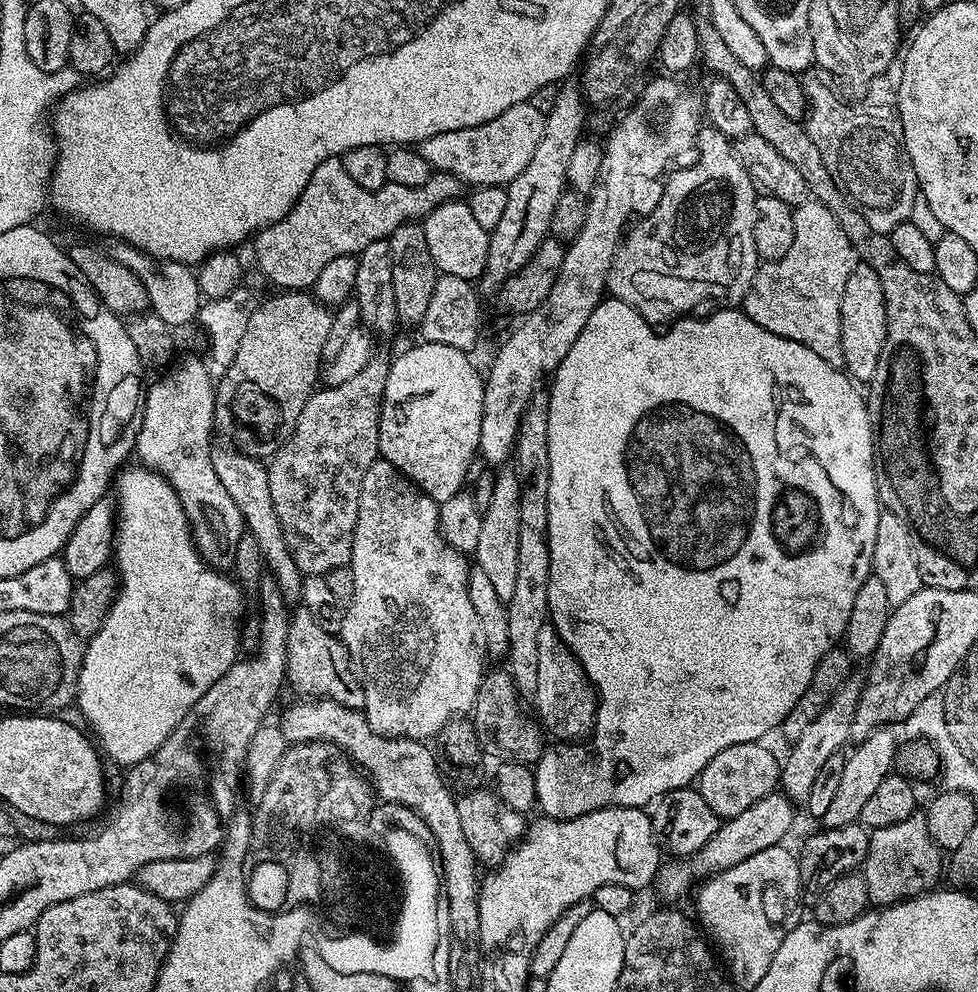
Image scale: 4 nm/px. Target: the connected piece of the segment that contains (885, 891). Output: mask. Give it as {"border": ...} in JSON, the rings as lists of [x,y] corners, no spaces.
{"border":[[[914,814],[894,822],[894,826],[882,826],[868,833],[868,849],[862,865],[869,901],[876,906],[897,904],[933,891],[940,880],[940,856],[942,849],[930,838],[928,817]]]}

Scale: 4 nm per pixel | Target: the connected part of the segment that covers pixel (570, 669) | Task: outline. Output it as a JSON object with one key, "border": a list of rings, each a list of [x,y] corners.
{"border":[[[546,622],[538,633],[538,682],[534,693],[539,723],[560,742],[580,742],[591,737],[596,726],[596,689],[588,680],[576,655],[564,645],[562,638]]]}

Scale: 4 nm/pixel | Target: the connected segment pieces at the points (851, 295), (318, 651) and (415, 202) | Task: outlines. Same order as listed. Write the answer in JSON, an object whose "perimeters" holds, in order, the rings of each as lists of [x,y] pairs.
{"perimeters":[[[[860,262],[854,270],[850,270],[850,278],[846,278],[846,286],[842,289],[840,313],[842,314],[843,369],[853,381],[870,382],[878,370],[878,358],[886,342],[888,319],[882,282],[869,264]]],[[[303,606],[291,609],[288,618],[288,637],[286,638],[287,683],[304,698],[323,698],[333,700],[347,708],[363,709],[364,691],[360,685],[352,659],[344,649],[339,635],[326,631],[318,622],[314,622],[310,610]]],[[[339,156],[326,158],[310,174],[306,190],[298,198],[288,215],[269,228],[255,233],[256,264],[264,276],[280,290],[308,290],[322,274],[322,266],[333,258],[356,256],[370,242],[387,240],[398,226],[423,221],[424,217],[448,200],[459,197],[461,181],[449,172],[433,171],[422,186],[384,184],[376,192],[366,190],[346,174],[344,161]]]]}

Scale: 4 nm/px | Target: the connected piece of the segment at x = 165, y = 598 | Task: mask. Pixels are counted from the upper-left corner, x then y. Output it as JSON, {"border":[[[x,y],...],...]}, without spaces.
{"border":[[[121,467],[114,480],[114,492],[116,488],[116,496],[114,495],[116,509],[114,564],[116,560],[116,565],[114,565],[114,571],[118,577],[116,597],[108,607],[108,613],[100,629],[87,641],[84,649],[84,661],[76,683],[76,699],[74,701],[75,707],[79,708],[82,715],[87,718],[91,735],[102,745],[103,755],[107,759],[109,756],[116,764],[124,764],[123,766],[137,764],[150,754],[154,754],[154,750],[158,750],[158,746],[162,746],[162,742],[166,742],[169,734],[179,726],[187,712],[198,702],[198,698],[202,698],[202,694],[206,694],[206,690],[210,690],[210,686],[214,686],[214,682],[218,682],[218,678],[222,678],[222,674],[226,674],[226,670],[230,670],[230,666],[236,663],[238,659],[238,617],[236,618],[235,612],[240,600],[242,601],[241,588],[235,579],[231,575],[209,566],[200,557],[200,552],[192,543],[192,532],[188,529],[188,519],[182,510],[182,502],[174,490],[174,486],[170,486],[170,482],[166,482],[166,478],[162,478],[159,472],[154,472],[150,468],[128,467]]]}

